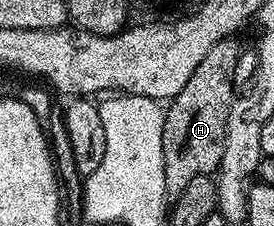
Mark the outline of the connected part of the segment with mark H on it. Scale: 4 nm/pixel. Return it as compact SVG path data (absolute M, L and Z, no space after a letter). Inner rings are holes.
M231 37L213 47L204 61L196 65L192 77L188 77L188 85L165 108L162 152L167 196L179 195L192 177L213 176L222 165L228 113L236 98L234 74L238 71L238 41Z

